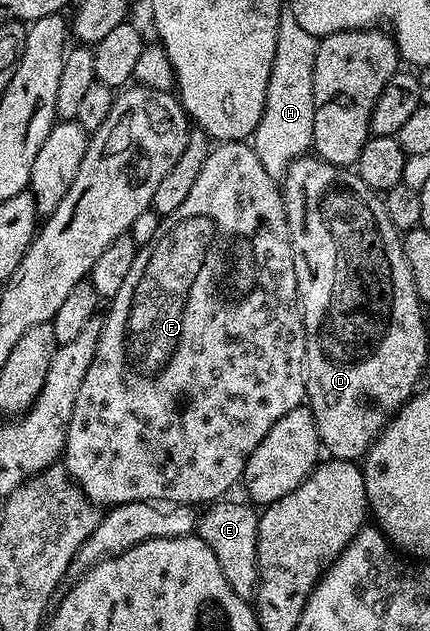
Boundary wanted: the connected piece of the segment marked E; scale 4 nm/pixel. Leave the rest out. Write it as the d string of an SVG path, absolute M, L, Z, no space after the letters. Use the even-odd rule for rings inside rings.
M220 498L204 507L197 516L197 535L213 550L225 574L225 582L242 600L250 601L259 586L259 563L257 562L257 526L259 512L250 503L238 504L232 498Z

